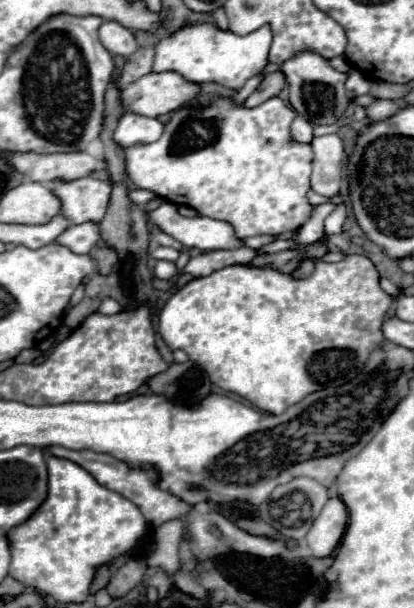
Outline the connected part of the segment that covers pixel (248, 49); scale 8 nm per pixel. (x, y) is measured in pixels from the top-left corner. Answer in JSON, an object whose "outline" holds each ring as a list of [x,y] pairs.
{"outline":[[[187,25],[179,29],[175,35],[159,41],[155,47],[155,73],[175,71],[181,73],[185,79],[195,83],[215,81],[229,89],[241,89],[247,79],[259,75],[261,69],[267,65],[267,53],[271,47],[271,31],[269,27],[261,27],[251,35],[235,35],[231,31],[221,31],[215,25]]]}

